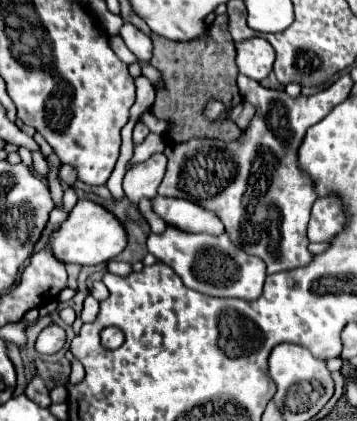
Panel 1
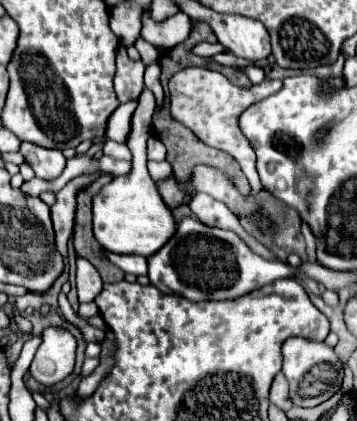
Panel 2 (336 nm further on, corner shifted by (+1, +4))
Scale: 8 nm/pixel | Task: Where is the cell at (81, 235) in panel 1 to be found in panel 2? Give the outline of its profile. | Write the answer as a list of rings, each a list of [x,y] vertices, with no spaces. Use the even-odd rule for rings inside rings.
[[[144,88],[138,98],[138,108],[132,116],[132,132],[128,138],[128,148],[134,154],[132,170],[126,176],[116,176],[112,182],[102,186],[102,190],[92,200],[92,214],[94,214],[94,238],[98,244],[116,254],[140,254],[150,256],[160,250],[170,234],[174,234],[174,218],[164,204],[162,196],[158,194],[156,184],[152,182],[148,168],[146,168],[146,140],[152,134],[152,114],[156,110],[154,94]]]

